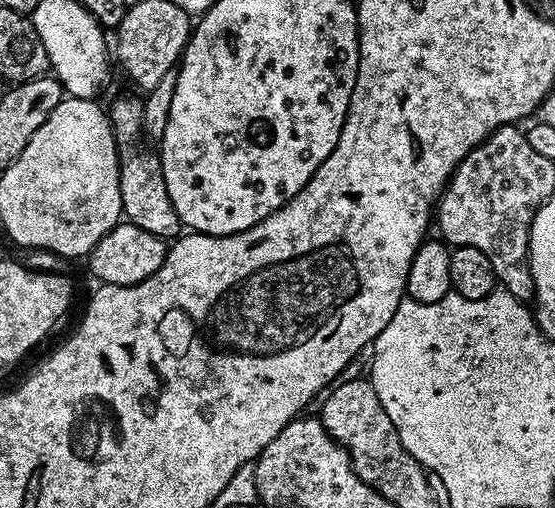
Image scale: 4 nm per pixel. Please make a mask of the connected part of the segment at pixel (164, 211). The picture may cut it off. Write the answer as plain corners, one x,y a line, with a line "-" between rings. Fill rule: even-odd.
140,94
121,95
113,104
108,104
109,124
117,146
119,167
119,193
121,194
121,214
128,222
155,233
155,237
173,241
182,234
183,224
175,205
171,205
171,193
167,193
167,181
163,181
163,165
160,154
148,151
143,129
144,98

